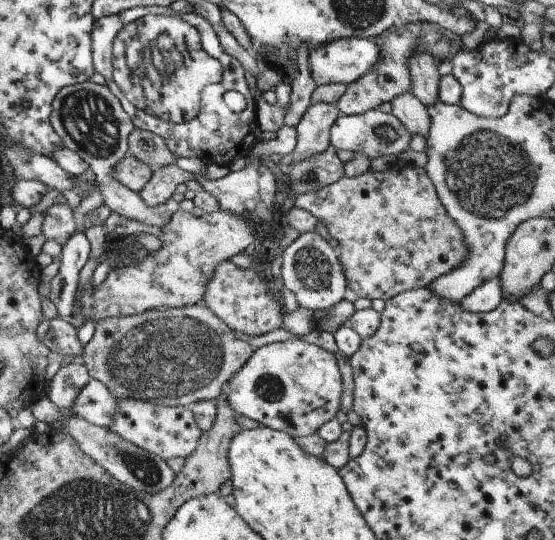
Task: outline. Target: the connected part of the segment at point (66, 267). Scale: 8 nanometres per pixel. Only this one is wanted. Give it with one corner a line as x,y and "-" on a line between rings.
83,232
74,233
61,245
57,275
49,281
49,295
47,295
47,299
57,309
59,317
71,316
79,271
88,260
89,252
89,243

